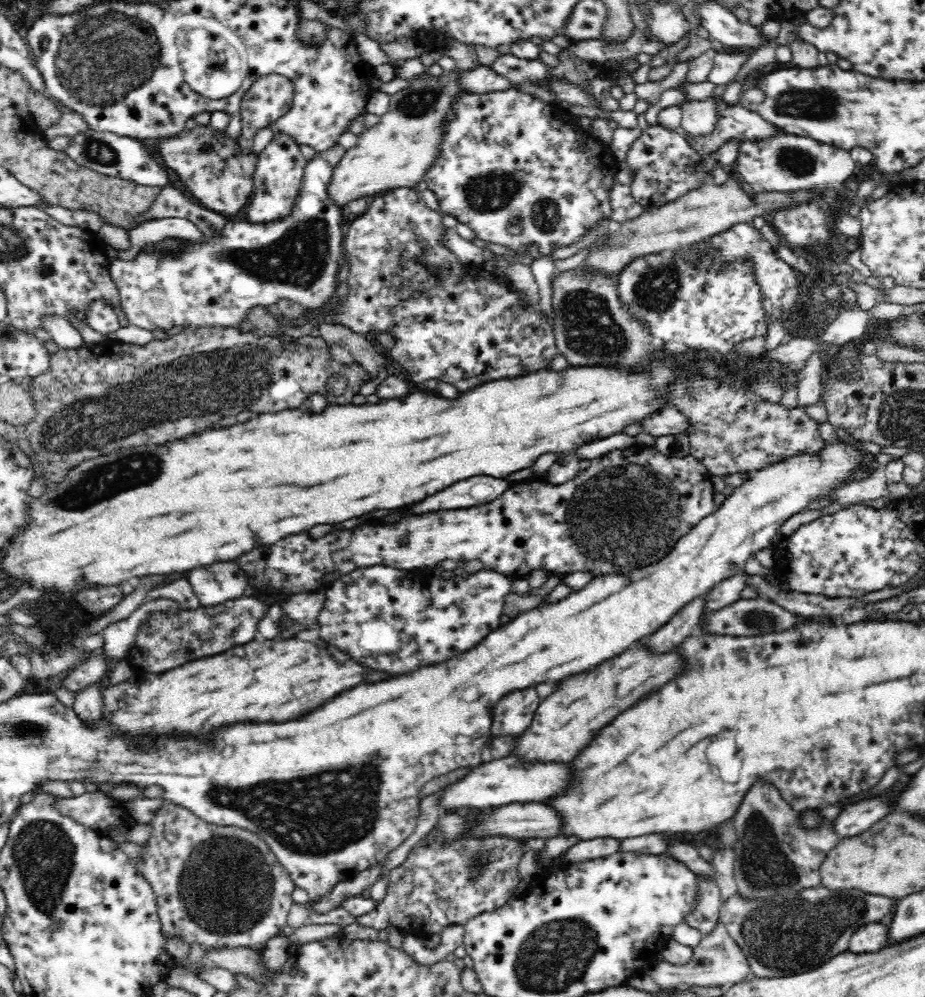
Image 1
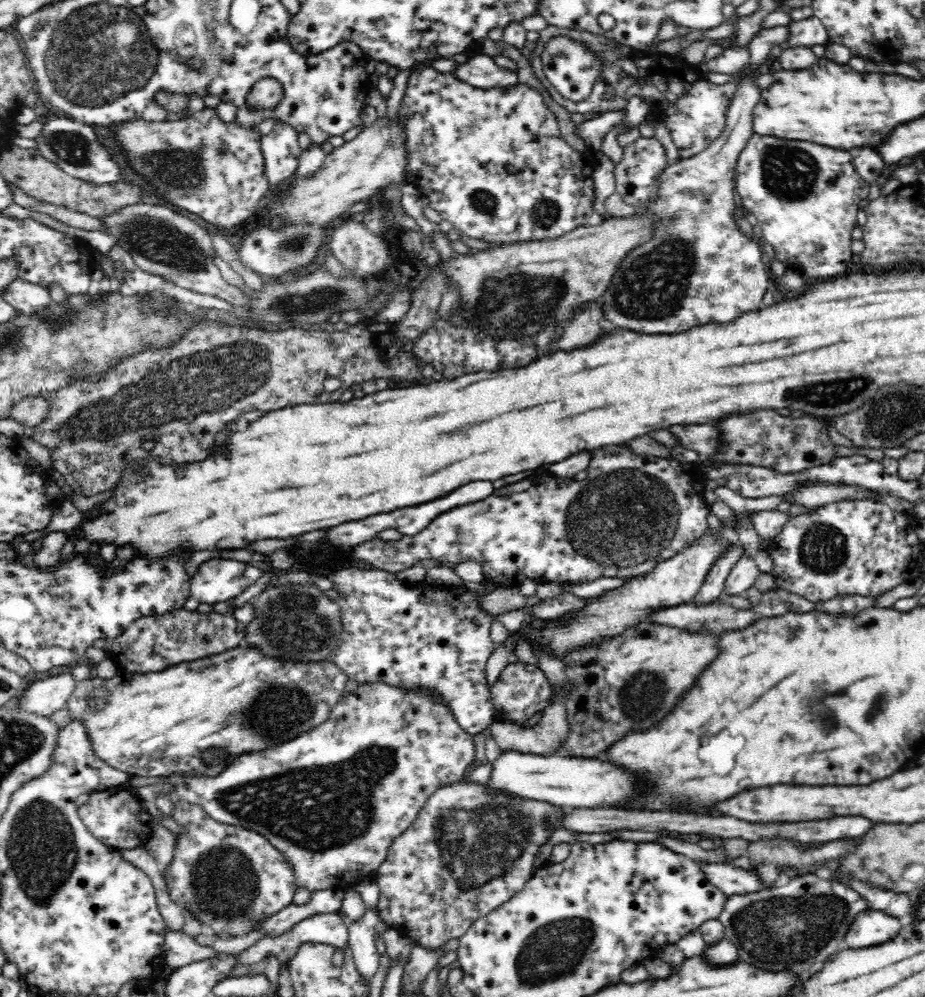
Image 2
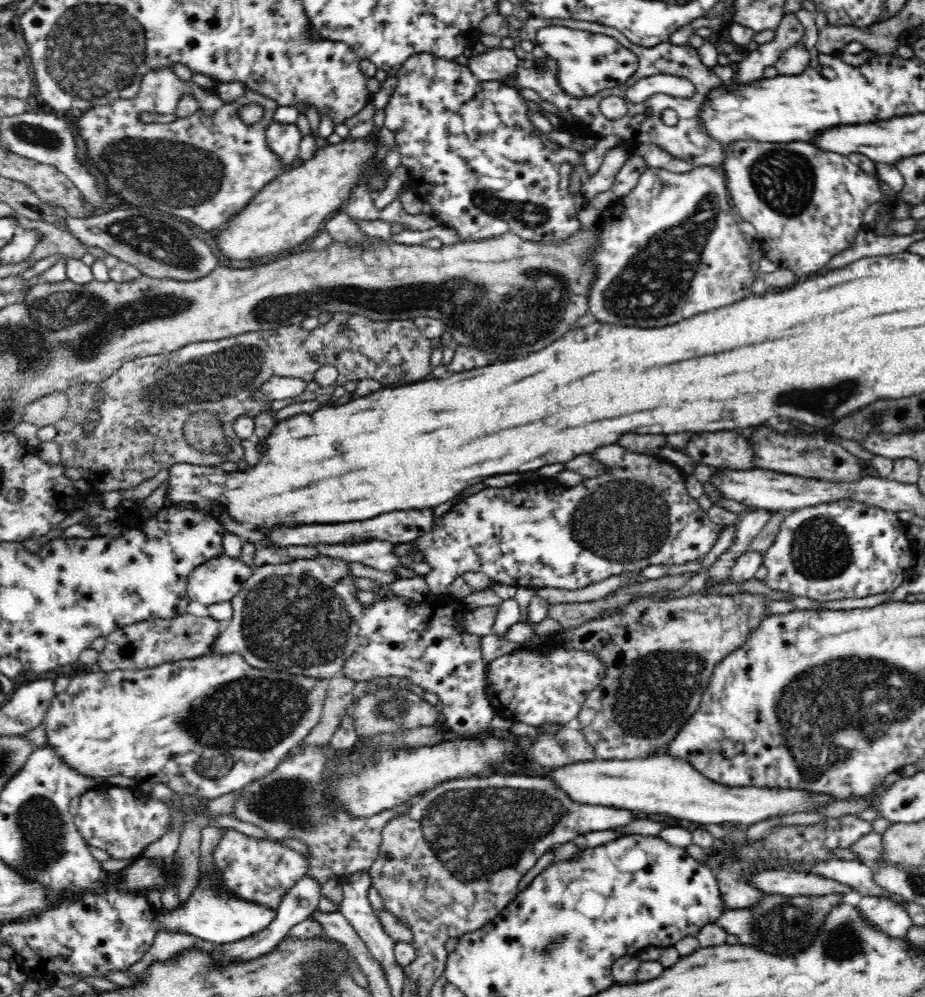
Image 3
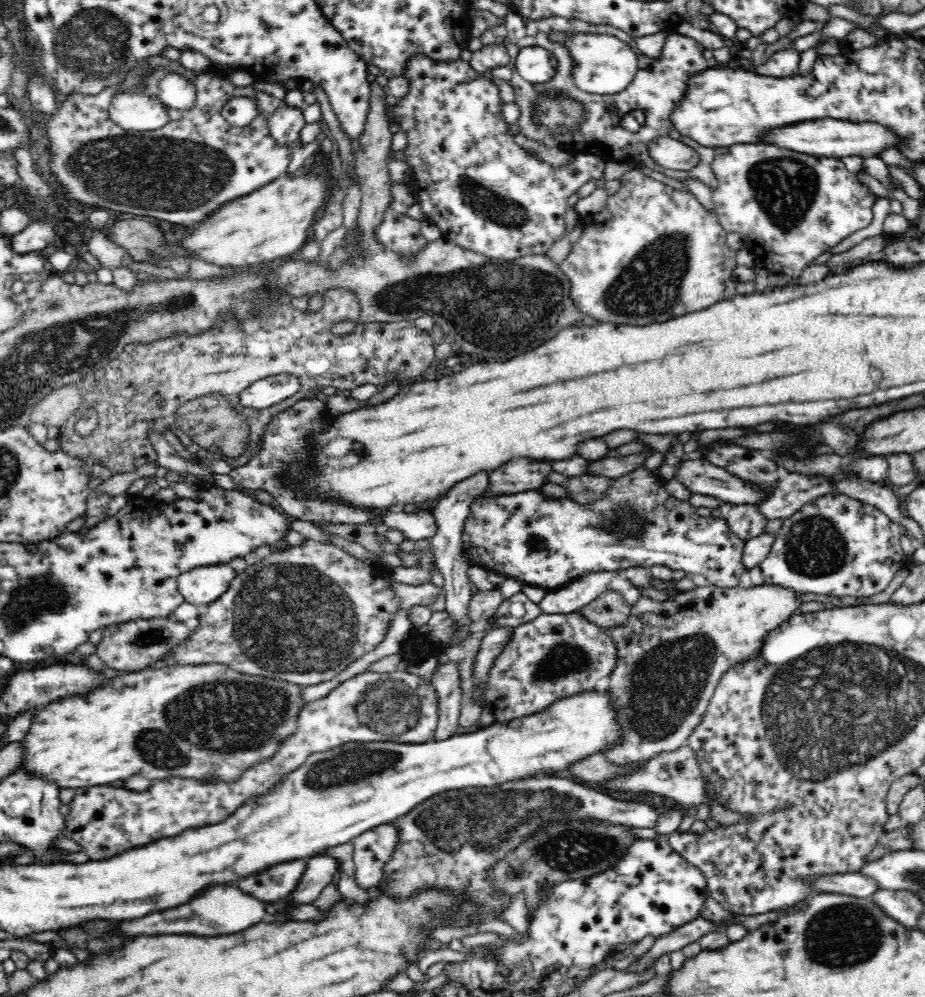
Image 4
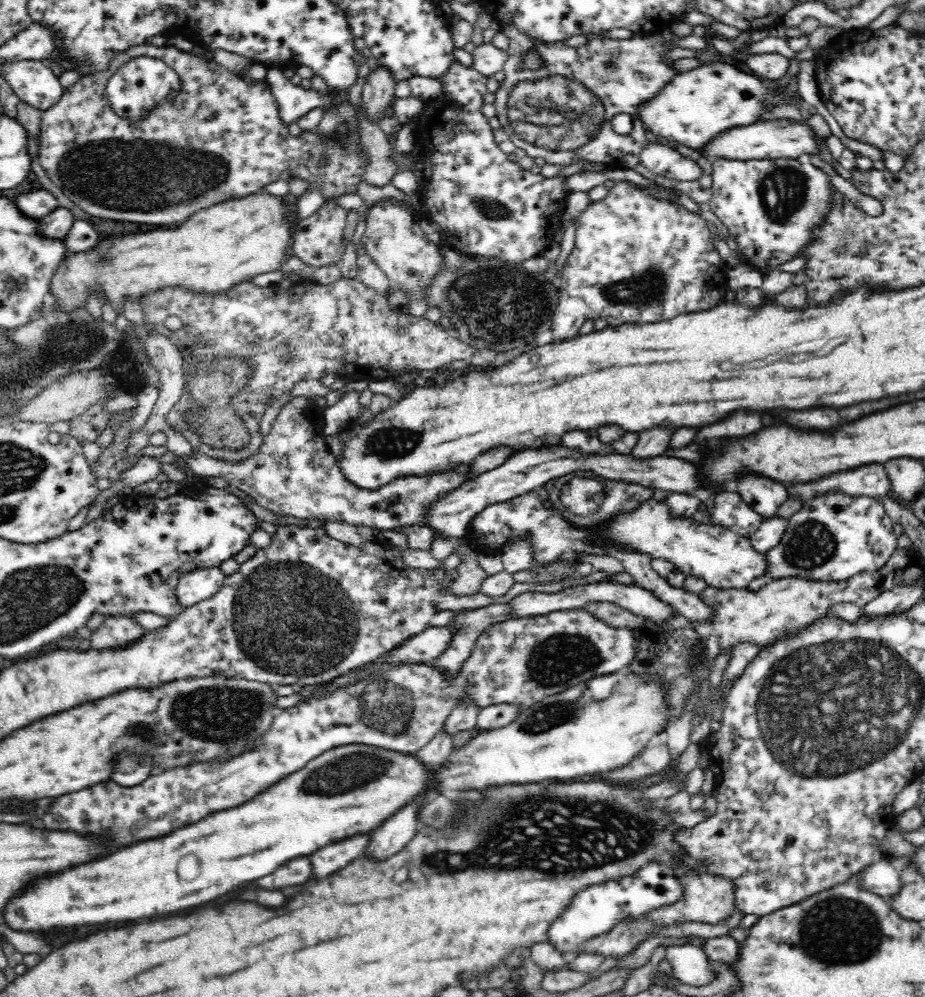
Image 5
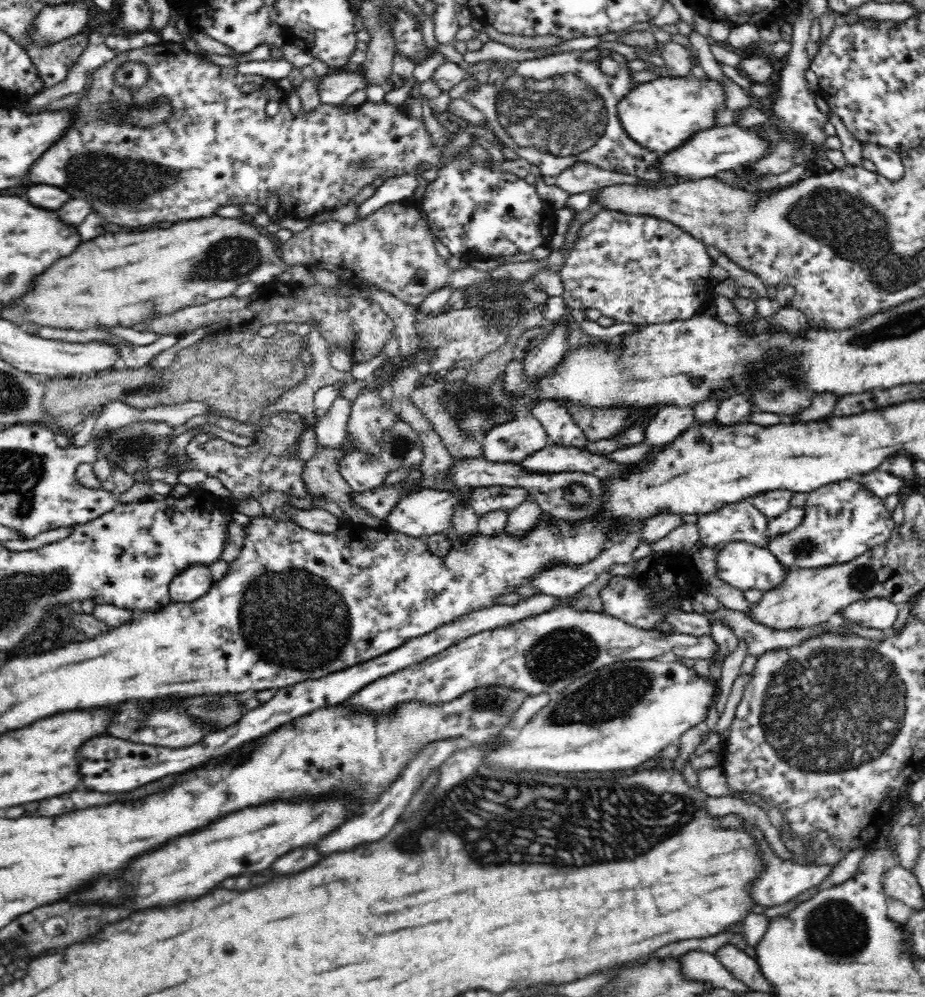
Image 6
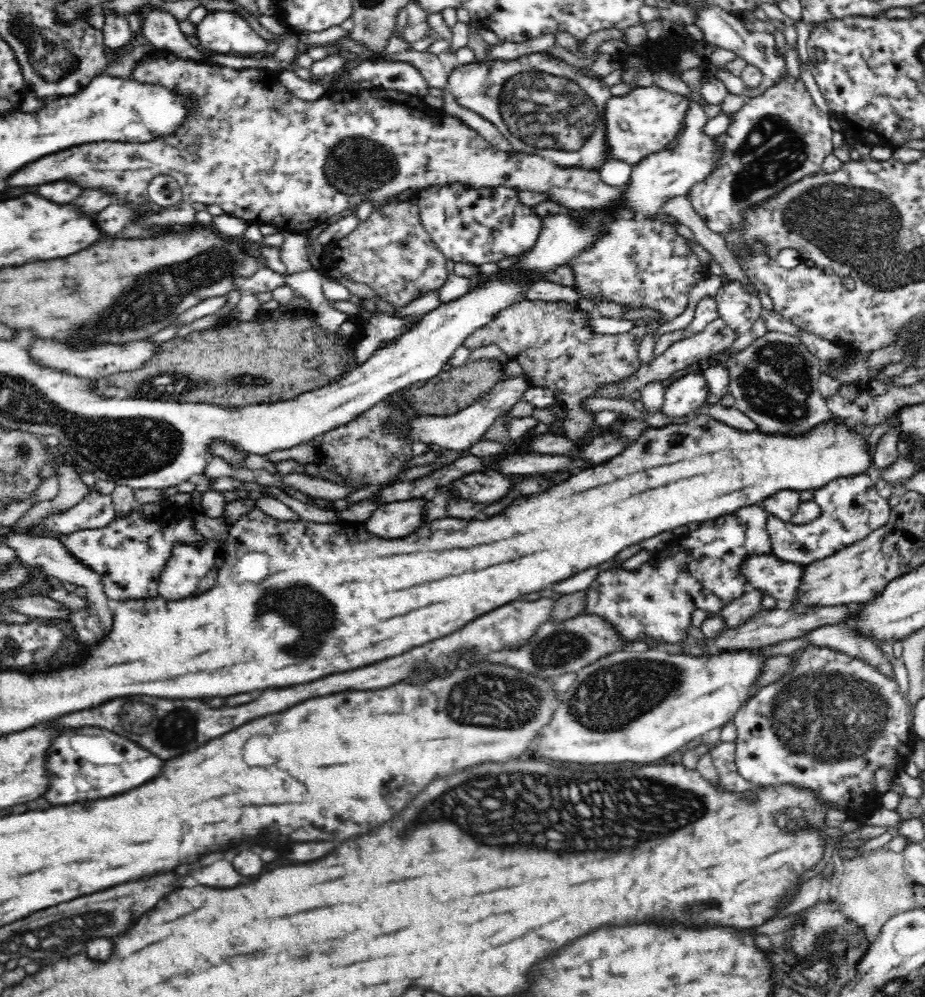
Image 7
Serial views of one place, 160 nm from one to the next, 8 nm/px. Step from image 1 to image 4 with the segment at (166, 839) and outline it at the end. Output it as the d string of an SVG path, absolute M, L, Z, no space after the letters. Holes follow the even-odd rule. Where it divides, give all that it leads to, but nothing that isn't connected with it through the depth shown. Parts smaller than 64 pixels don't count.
M304 859L276 864L258 876L240 880L238 888L246 894L254 894L263 902L276 902L288 896L298 886L306 865L307 861Z

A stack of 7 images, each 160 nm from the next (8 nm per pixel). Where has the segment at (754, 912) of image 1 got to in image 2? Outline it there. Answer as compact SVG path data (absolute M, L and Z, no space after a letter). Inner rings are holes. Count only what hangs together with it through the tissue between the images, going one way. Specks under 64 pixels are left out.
M810 873L762 891L727 895L718 919L725 926L725 938L738 949L739 960L770 972L792 970L795 974L809 978L840 951L854 916L866 908L869 908L866 899L860 897L854 889Z

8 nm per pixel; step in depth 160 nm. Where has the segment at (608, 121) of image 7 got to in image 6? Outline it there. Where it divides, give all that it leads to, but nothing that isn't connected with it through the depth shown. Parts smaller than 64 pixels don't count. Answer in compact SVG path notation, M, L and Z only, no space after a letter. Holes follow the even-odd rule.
M660 77L636 85L618 104L618 120L628 137L654 153L666 153L682 146L694 132L714 127L716 110L724 108L722 86L710 79Z

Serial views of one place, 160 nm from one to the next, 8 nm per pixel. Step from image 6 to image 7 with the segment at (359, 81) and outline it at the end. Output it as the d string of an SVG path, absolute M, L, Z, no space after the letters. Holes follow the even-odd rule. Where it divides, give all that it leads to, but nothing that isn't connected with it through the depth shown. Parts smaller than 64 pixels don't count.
M386 56L378 62L363 60L358 66L347 70L345 79L338 81L336 88L345 88L344 84L350 80L370 80L374 87L393 88L421 98L429 94L426 79L415 66Z

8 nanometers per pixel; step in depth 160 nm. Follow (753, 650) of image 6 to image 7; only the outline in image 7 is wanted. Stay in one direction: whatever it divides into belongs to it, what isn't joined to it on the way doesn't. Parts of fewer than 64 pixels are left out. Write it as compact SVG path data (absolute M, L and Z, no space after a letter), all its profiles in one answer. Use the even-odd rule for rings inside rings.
M852 623L824 625L811 630L805 637L817 647L834 649L864 659L884 677L895 679L894 667L887 654L872 639L856 633Z

